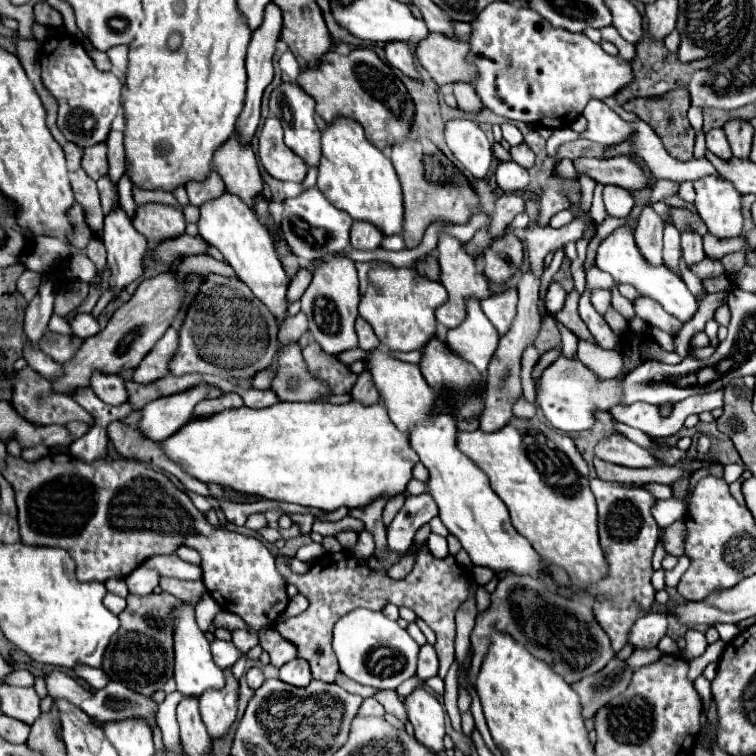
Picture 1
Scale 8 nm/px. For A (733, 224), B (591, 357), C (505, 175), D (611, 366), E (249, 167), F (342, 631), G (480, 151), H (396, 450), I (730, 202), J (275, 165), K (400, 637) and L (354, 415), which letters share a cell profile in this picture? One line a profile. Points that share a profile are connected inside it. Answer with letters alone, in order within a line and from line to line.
A I
B D
C
E
F K
G
H L
J

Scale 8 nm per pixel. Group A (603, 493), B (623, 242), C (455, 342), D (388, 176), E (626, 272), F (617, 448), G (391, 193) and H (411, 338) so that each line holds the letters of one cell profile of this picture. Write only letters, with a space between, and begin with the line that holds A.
A
B E
C
D G
F
H

